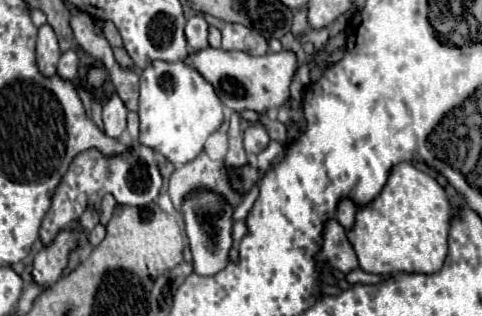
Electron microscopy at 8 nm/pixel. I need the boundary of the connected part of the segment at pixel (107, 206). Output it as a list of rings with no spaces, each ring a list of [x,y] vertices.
[[[106,194],[106,198],[102,198],[102,206],[100,206],[100,224],[104,224],[104,226],[108,224],[112,212],[114,212],[114,206],[116,206],[114,196]]]

